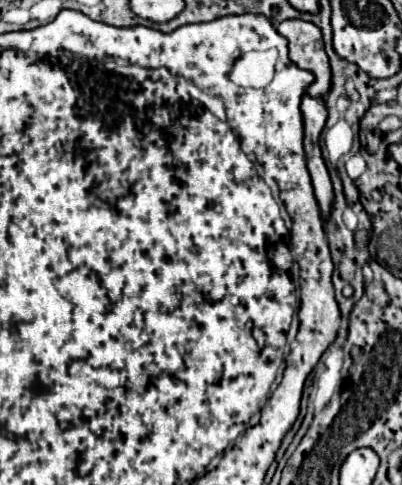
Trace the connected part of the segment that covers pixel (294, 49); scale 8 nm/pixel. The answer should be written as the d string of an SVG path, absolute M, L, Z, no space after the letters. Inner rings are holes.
M286 19L276 31L288 39L290 61L300 69L314 73L314 81L308 85L308 95L322 97L330 89L330 65L320 29L310 21Z

